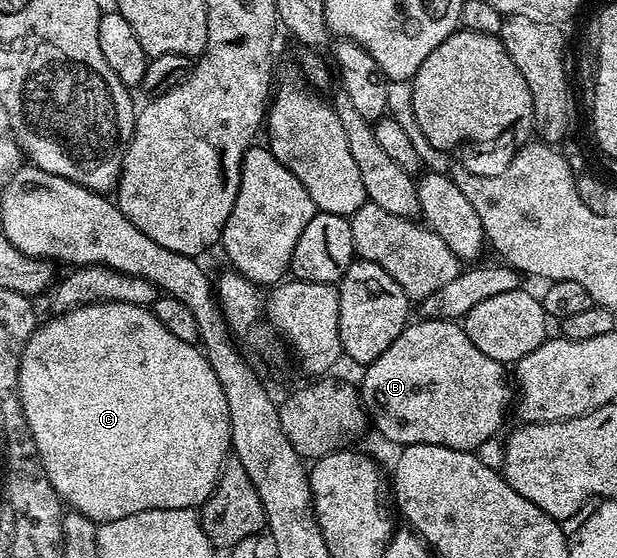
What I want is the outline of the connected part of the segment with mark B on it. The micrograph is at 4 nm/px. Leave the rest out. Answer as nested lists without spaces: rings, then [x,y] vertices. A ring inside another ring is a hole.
[[[419,320],[407,324],[388,351],[365,366],[363,373],[366,374],[360,384],[361,403],[373,428],[375,425],[397,447],[443,445],[449,449],[477,451],[480,443],[499,432],[506,408],[512,405],[512,385],[506,382],[503,362],[488,359],[488,355],[468,339],[461,324],[453,320]]]

